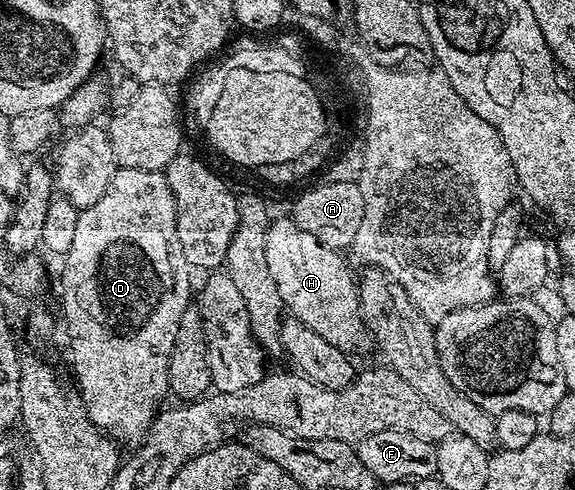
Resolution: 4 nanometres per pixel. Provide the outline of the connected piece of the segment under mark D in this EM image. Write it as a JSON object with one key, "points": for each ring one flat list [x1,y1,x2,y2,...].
{"points":[[120,168,110,180,102,200,98,204,80,211,78,225,74,231,74,240,70,243,67,254,63,255,64,271,60,274,60,306,64,309,64,326,68,329,68,350,72,353,72,370,76,373,74,385,80,392,84,402,84,411,99,430,103,430,109,438,117,443,135,443,148,433,148,426,161,409,164,394,169,393,168,369,170,368,170,348,174,348,174,332,178,328,178,320,182,312,190,305,194,286,188,283,190,267,186,256,182,256,182,244,178,244,178,228,176,227,176,205,170,192,170,184,166,176,159,170,143,170,142,168]]}

